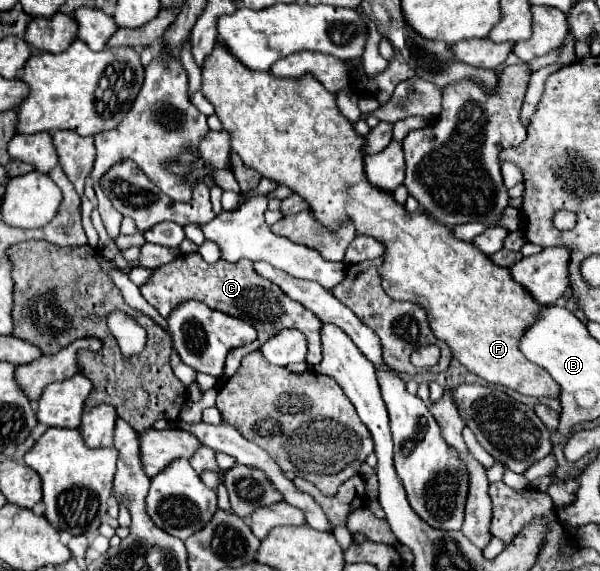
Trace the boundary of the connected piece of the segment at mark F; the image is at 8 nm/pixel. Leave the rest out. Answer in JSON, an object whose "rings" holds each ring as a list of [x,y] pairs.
{"rings":[[[216,42],[214,52],[210,52],[210,56],[206,56],[206,64],[202,64],[202,94],[214,104],[216,116],[220,118],[224,130],[232,136],[232,150],[244,160],[246,166],[266,178],[276,180],[278,184],[290,186],[310,204],[310,210],[322,224],[326,224],[326,228],[338,228],[342,218],[348,214],[356,226],[356,234],[368,234],[386,244],[384,266],[380,268],[386,294],[394,300],[410,300],[424,306],[432,332],[450,346],[460,364],[486,382],[502,384],[524,396],[560,398],[560,386],[554,378],[544,368],[528,362],[520,352],[520,338],[530,324],[538,320],[536,316],[542,312],[542,304],[510,280],[508,268],[490,264],[488,256],[474,244],[456,240],[450,228],[436,224],[426,212],[406,216],[404,206],[398,206],[392,194],[374,188],[364,174],[364,154],[360,152],[364,142],[362,136],[358,136],[354,126],[342,116],[334,94],[326,92],[314,76],[302,76],[302,80],[282,80],[278,76],[270,76],[270,72],[250,72],[250,68],[242,68],[242,64],[238,64],[226,48],[218,48]]]}

